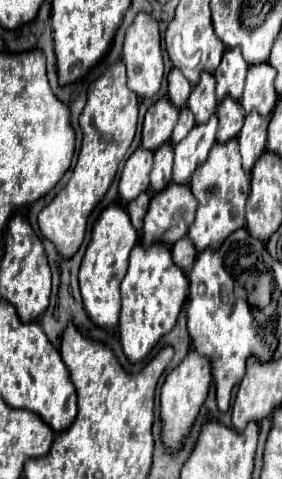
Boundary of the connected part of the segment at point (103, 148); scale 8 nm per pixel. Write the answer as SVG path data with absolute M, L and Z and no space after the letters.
M117 61L97 81L93 81L89 85L87 105L81 113L83 145L79 151L77 165L73 169L69 183L39 213L41 233L57 247L57 251L65 259L69 259L77 253L77 249L85 237L89 213L103 199L111 181L115 179L119 161L125 157L125 153L135 137L137 113L139 113L139 97L137 97L137 93L133 93L127 87L125 63Z

